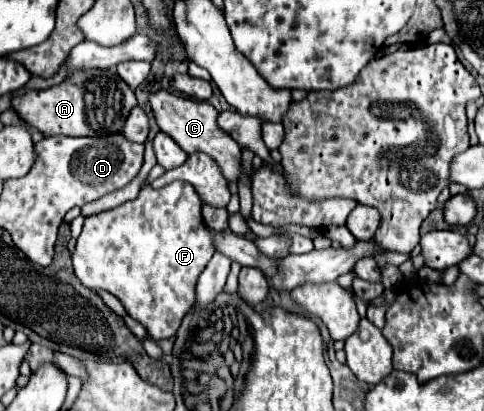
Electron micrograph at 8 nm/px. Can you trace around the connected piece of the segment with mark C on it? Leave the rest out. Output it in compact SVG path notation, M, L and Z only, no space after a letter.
M157 91L151 95L151 107L157 119L157 125L163 133L167 133L185 153L207 153L211 155L227 181L239 181L241 179L241 147L237 141L233 141L219 125L217 125L217 109L207 101L195 101L195 99L183 99L179 95L173 95L169 91Z

